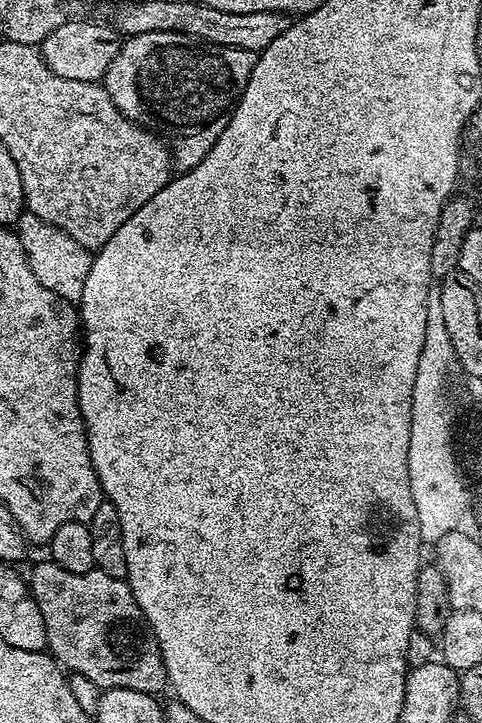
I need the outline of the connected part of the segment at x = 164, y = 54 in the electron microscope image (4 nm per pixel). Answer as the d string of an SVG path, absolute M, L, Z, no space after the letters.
M155 32L129 36L123 41L102 81L104 89L110 94L114 106L133 124L157 133L172 153L172 163L180 172L188 172L206 154L210 146L218 142L218 134L226 130L232 110L244 92L246 82L256 65L257 53L238 50L230 46L205 44L189 36L173 32Z

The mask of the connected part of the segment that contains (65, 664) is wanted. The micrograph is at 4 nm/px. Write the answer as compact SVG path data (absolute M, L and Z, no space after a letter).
M50 558L32 568L30 591L38 610L42 610L42 622L46 622L47 651L61 668L69 673L77 672L82 678L90 678L101 690L105 688L125 688L160 694L169 687L162 650L148 623L144 621L142 610L130 590L127 580L110 578L110 574L99 570L74 574L62 570Z

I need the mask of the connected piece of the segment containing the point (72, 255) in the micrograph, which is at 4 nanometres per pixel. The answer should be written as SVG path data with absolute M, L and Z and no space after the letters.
M25 211L14 231L22 242L22 250L30 262L30 270L34 270L34 278L38 278L38 282L42 282L46 290L54 290L54 294L58 294L63 300L79 301L86 274L90 274L93 253L33 212Z

